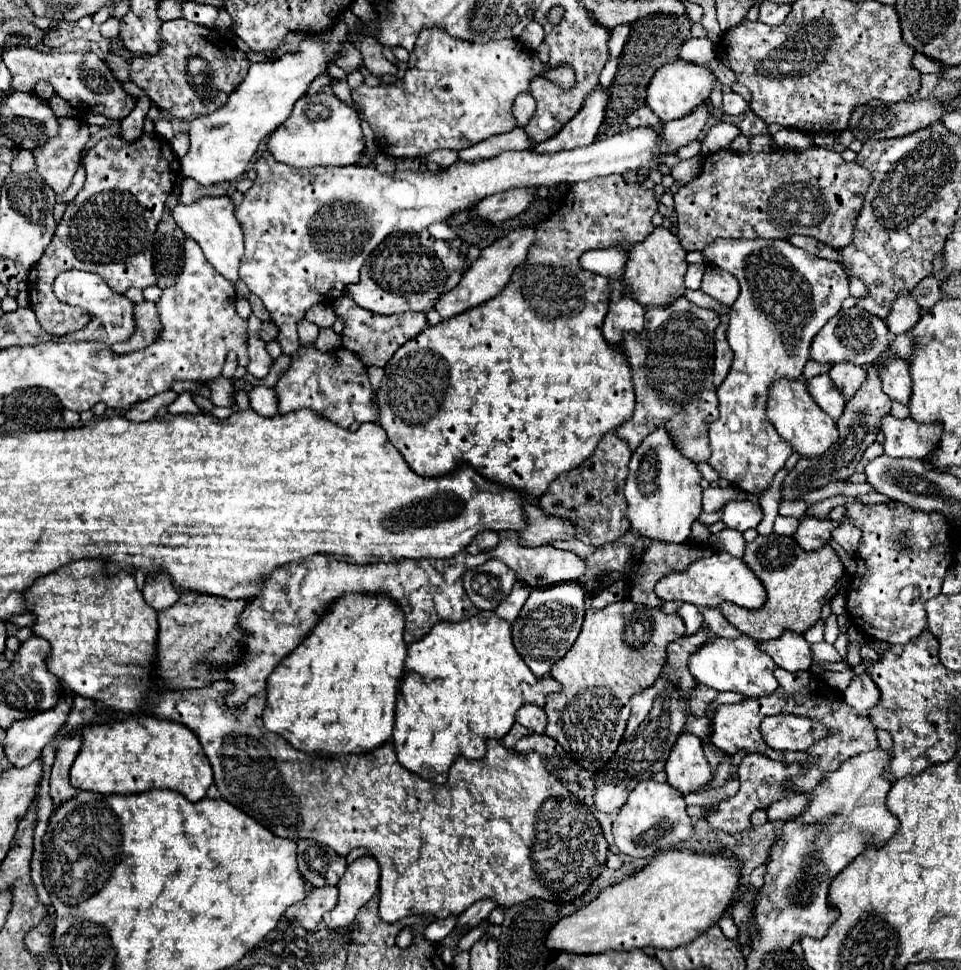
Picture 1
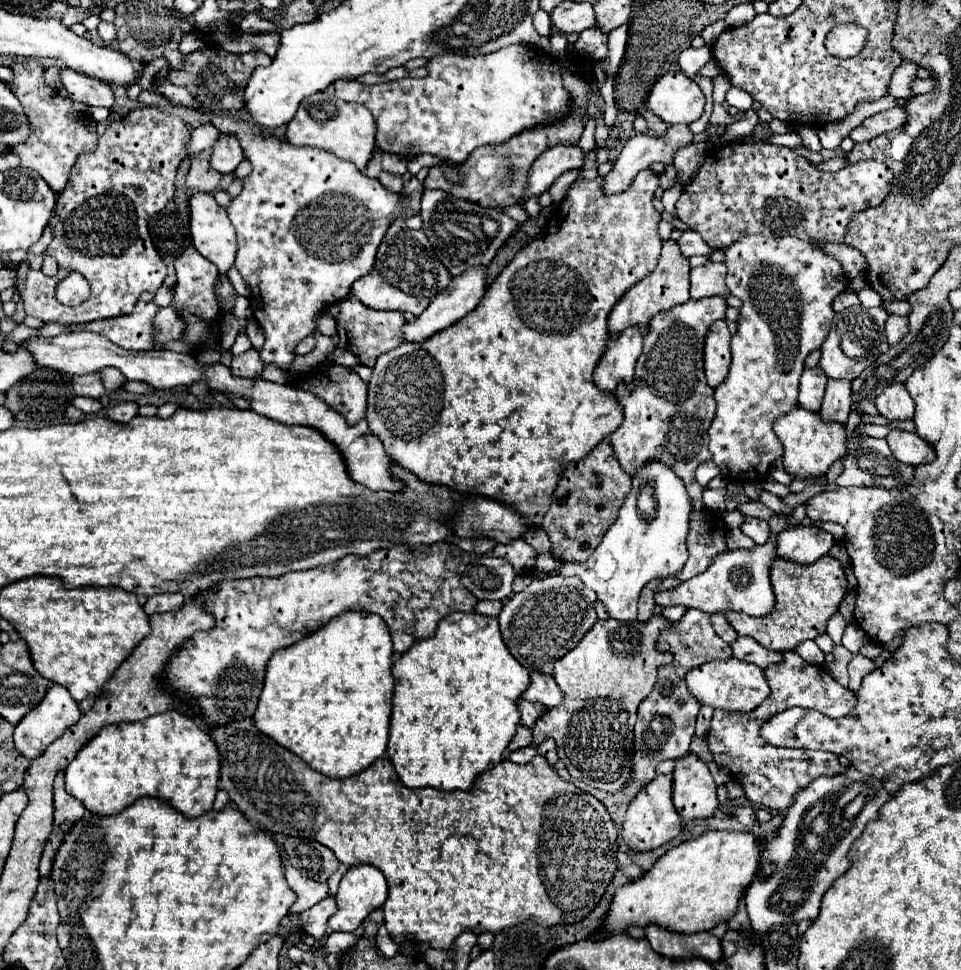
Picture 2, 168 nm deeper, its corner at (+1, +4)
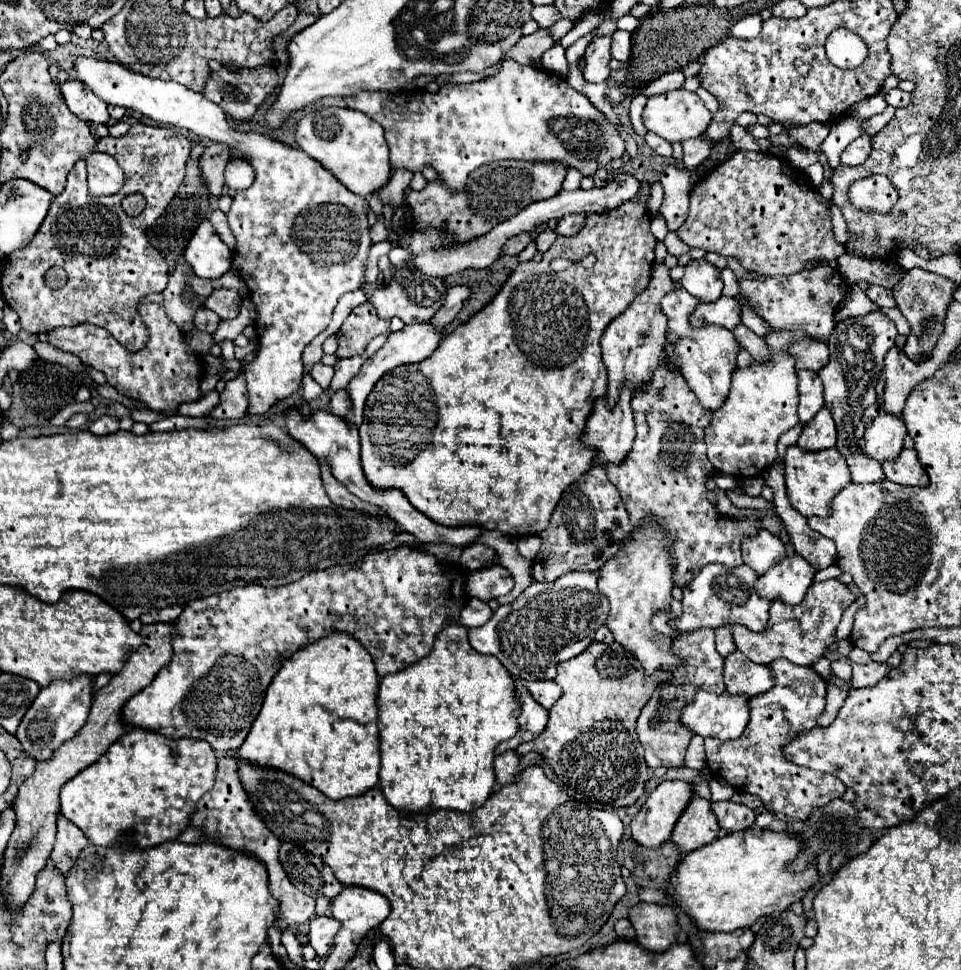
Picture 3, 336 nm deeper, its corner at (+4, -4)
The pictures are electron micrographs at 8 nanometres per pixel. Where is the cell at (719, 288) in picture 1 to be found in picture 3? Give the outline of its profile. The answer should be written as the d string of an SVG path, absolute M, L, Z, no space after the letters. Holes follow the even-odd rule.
M691 260L685 266L685 276L681 278L681 286L701 302L715 302L723 290L723 280L719 268L709 262Z

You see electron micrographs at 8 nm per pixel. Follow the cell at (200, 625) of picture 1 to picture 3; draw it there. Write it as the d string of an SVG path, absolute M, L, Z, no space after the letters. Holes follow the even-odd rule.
M169 622L147 624L141 628L143 646L127 658L123 670L119 674L115 674L107 686L99 688L97 696L93 698L85 726L77 732L75 738L71 738L59 750L55 750L55 754L49 760L37 762L35 772L19 786L19 794L13 804L13 808L17 812L17 826L7 844L3 874L1 874L1 898L5 900L7 912L17 916L23 910L25 902L29 900L29 896L35 890L37 872L41 868L45 868L45 864L51 856L53 842L55 842L55 828L57 828L55 824L57 824L57 812L59 812L61 786L67 780L71 780L77 772L81 772L83 768L91 766L97 758L101 758L101 754L105 754L105 750L129 730L129 724L125 724L125 720L123 720L123 706L131 696L135 696L139 690L149 686L151 680L155 678L155 674L163 666L167 666L167 662L171 660L173 630L175 630L173 624L169 624Z

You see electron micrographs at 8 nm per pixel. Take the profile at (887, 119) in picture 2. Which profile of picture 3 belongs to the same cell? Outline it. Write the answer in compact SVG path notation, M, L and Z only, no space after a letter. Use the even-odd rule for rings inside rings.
M863 134L859 138L855 138L843 152L841 152L841 162L845 166L859 166L861 162L865 162L865 158L869 156L869 152L873 150L873 136L871 134Z

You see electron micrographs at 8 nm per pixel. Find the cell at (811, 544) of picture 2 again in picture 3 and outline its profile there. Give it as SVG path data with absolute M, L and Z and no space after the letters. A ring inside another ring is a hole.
M783 556L757 580L757 592L769 600L783 600L785 604L797 604L803 600L807 588L813 584L817 566L803 556Z

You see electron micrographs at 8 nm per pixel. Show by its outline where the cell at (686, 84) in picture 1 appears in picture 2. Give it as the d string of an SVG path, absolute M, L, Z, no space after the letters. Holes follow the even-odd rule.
M668 72L658 78L648 108L666 124L692 124L704 112L704 94L696 82L680 72Z

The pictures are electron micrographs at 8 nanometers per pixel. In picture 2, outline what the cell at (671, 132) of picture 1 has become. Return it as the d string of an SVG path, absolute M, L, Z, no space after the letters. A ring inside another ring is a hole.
M680 124L680 126L670 126L666 136L654 136L654 134L636 134L632 136L630 140L626 140L620 156L616 158L614 162L614 168L604 176L604 184L602 184L602 190L604 194L618 194L618 192L624 192L632 180L636 178L636 174L640 170L646 170L652 162L662 162L662 164L672 164L672 158L674 158L674 152L682 146L688 146L692 142L692 132L688 130L688 126Z

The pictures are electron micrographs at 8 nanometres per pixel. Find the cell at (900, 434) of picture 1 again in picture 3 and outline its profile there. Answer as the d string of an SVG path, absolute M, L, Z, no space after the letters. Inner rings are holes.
M903 448L895 460L883 462L883 472L887 480L903 486L927 486L929 476L921 466L913 448Z

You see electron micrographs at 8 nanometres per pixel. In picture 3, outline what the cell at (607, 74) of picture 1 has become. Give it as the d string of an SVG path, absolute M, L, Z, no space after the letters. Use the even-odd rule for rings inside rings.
M569 168L567 170L567 178L563 180L563 190L575 190L575 188L579 188L581 178L583 178L583 174L577 168Z

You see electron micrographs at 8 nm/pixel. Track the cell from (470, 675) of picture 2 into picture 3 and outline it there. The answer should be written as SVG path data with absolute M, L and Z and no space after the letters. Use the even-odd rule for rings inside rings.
M449 624L441 630L433 652L423 660L381 678L377 706L381 738L379 784L389 804L409 812L429 812L439 808L471 812L483 806L495 784L495 746L517 734L521 702L509 670L505 670L495 656L473 650L463 624ZM449 642L457 642L457 652L449 650Z

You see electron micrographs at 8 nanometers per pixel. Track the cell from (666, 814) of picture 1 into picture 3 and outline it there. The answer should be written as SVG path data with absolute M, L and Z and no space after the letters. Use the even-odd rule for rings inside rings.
M663 780L645 800L645 804L641 806L641 810L637 812L637 816L631 820L631 834L633 840L645 848L659 848L663 842L667 842L671 838L673 826L677 822L677 818L681 816L681 810L685 808L685 802L693 796L693 786L689 782L681 782L681 780Z

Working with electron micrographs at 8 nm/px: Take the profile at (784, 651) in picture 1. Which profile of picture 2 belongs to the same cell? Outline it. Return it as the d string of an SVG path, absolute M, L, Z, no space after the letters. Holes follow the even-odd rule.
M738 636L736 642L730 644L732 648L732 656L742 660L742 662L752 662L756 666L762 666L762 670L766 670L770 664L776 664L782 660L780 652L772 652L762 648L756 640L746 638L746 636Z

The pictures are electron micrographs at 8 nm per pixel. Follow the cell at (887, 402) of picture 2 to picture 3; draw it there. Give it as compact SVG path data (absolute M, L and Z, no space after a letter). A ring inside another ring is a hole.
M885 412L873 418L873 424L867 428L861 440L861 450L883 462L883 458L895 458L903 450L905 436L907 428L901 416Z

